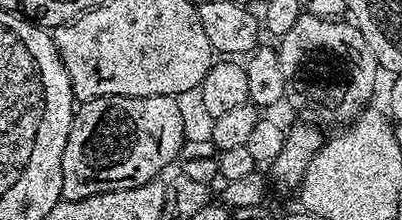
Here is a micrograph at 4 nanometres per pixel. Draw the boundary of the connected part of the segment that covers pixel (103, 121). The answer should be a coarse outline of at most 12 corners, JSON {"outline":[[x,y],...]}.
{"outline":[[172,96],[77,105],[62,199],[159,179],[182,149]]}

